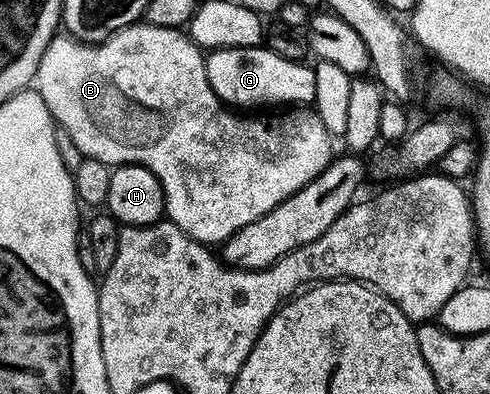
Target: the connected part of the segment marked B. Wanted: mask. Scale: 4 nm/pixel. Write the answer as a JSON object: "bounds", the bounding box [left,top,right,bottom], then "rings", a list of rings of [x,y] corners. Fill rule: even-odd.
{"bounds":[35,21,334,245],"rings":[[[138,21],[122,31],[116,31],[110,39],[101,43],[81,43],[68,33],[58,33],[47,45],[43,57],[39,61],[35,90],[43,97],[47,109],[53,115],[54,124],[78,147],[86,159],[98,159],[108,165],[137,163],[141,167],[151,169],[155,177],[159,177],[161,188],[165,194],[165,213],[170,223],[176,223],[177,228],[186,231],[190,237],[206,245],[220,245],[230,239],[235,232],[243,229],[243,225],[251,225],[259,217],[263,217],[275,205],[279,205],[287,197],[291,197],[303,185],[310,183],[319,173],[323,173],[334,158],[334,140],[331,138],[325,123],[313,109],[281,109],[276,113],[238,113],[221,102],[207,81],[205,55],[184,30],[176,27],[156,27],[144,21]]]}

